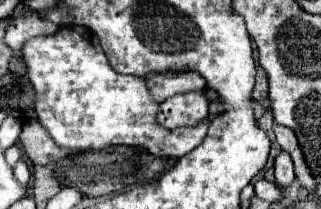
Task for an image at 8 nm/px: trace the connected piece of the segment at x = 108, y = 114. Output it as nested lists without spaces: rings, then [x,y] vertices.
[[[67,25],[61,27],[61,31],[57,31],[53,37],[35,37],[33,41],[27,41],[21,53],[27,63],[27,77],[37,97],[35,99],[37,119],[51,135],[55,145],[61,149],[67,149],[71,153],[83,153],[83,151],[101,151],[111,145],[137,145],[149,149],[157,157],[179,159],[191,149],[195,149],[207,135],[209,119],[203,119],[191,127],[177,127],[173,131],[159,125],[157,121],[159,103],[151,97],[147,81],[143,77],[119,75],[115,69],[111,69],[97,37],[87,27]]]

